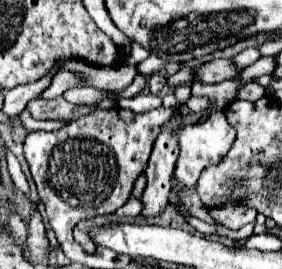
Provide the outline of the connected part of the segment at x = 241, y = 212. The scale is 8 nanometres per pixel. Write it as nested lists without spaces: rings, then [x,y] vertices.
[[[240,201],[224,203],[222,207],[212,207],[210,209],[210,215],[220,225],[224,225],[224,227],[228,227],[232,231],[238,231],[246,223],[254,223],[256,213],[258,213],[256,209],[252,209],[252,207],[248,207],[246,203],[240,203]]]

